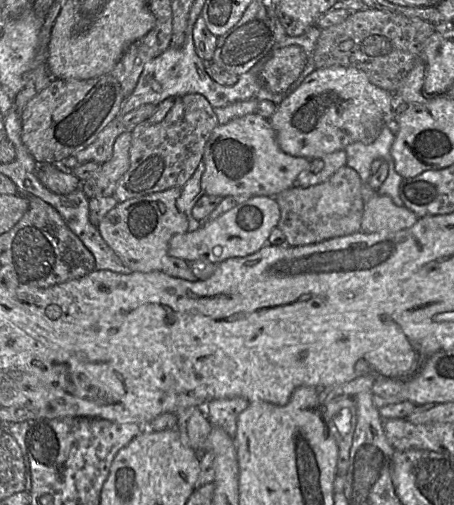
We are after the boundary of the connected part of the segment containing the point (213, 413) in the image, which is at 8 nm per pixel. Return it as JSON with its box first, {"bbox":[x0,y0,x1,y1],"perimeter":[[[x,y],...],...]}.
{"bbox":[203,397,250,438],"perimeter":[[[243,397],[217,399],[208,402],[203,408],[212,426],[223,429],[232,438],[235,436],[237,418],[250,402]]]}

